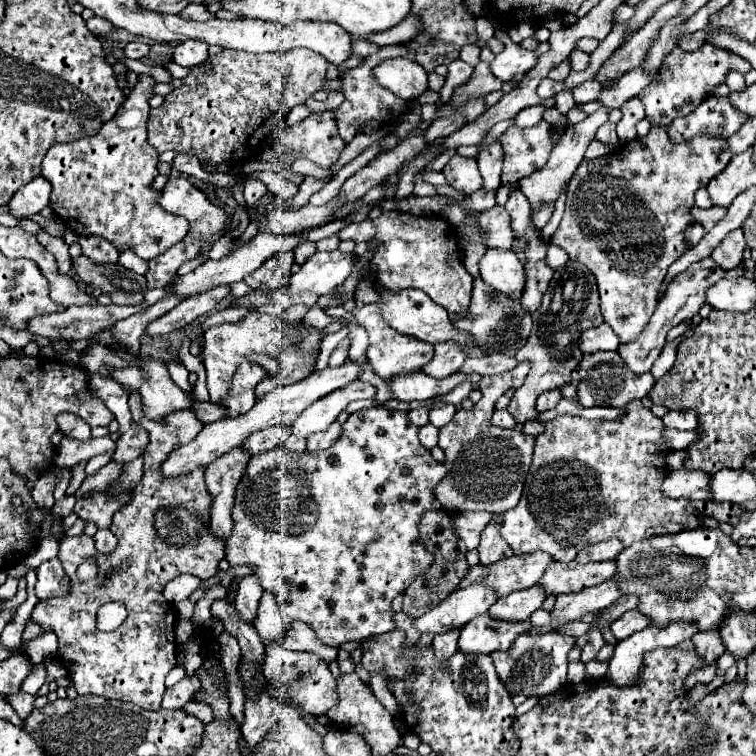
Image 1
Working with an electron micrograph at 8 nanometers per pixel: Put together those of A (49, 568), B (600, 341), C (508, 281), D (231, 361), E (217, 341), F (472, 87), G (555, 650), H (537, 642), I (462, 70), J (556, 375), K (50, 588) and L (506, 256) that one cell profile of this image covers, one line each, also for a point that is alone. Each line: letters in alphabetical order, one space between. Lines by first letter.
A K
B
C L
D E
F
G H
I
J

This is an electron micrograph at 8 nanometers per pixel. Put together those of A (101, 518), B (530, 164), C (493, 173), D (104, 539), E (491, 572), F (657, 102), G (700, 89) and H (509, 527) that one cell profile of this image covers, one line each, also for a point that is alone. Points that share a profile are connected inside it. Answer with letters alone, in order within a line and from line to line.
A
B
C
D
E
F G
H

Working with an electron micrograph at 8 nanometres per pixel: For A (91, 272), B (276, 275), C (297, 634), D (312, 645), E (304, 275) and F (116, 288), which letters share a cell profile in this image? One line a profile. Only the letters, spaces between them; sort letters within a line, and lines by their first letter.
A F
B
C D
E

